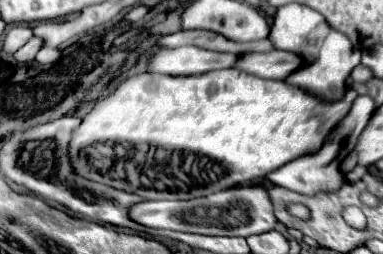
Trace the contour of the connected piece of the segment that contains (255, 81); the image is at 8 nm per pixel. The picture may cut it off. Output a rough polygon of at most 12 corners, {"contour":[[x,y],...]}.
{"contour":[[237,69],[139,73],[73,129],[211,157],[219,187],[317,151],[357,91],[325,103]]}

